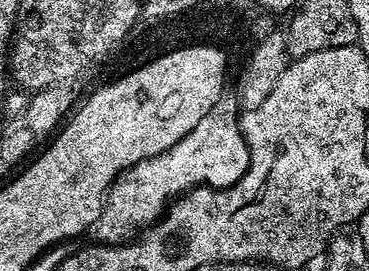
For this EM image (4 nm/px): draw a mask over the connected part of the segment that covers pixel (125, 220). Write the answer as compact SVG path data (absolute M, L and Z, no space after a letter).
M223 92L212 104L212 112L188 132L172 148L137 162L115 178L106 197L102 199L100 216L92 227L93 241L104 246L125 246L151 227L167 210L175 198L199 187L225 188L236 184L244 176L250 163L248 144L242 135L238 95Z

